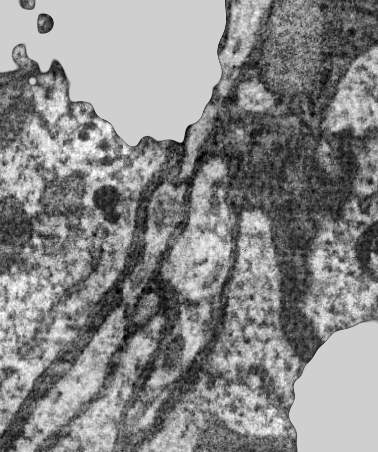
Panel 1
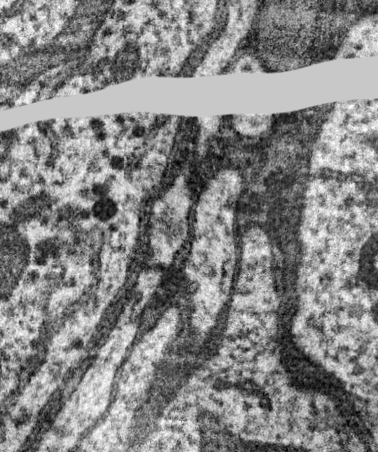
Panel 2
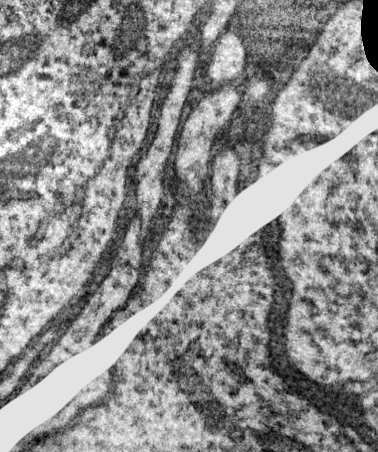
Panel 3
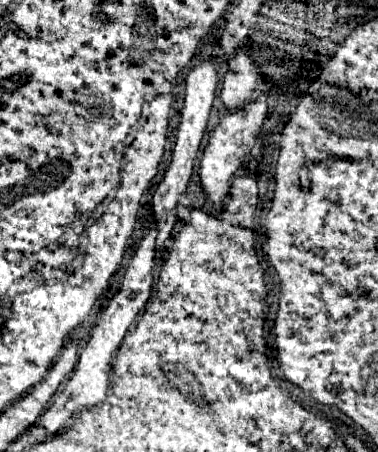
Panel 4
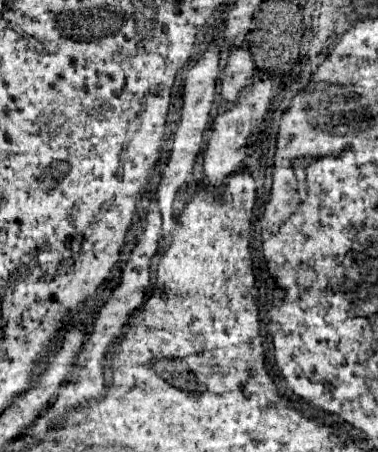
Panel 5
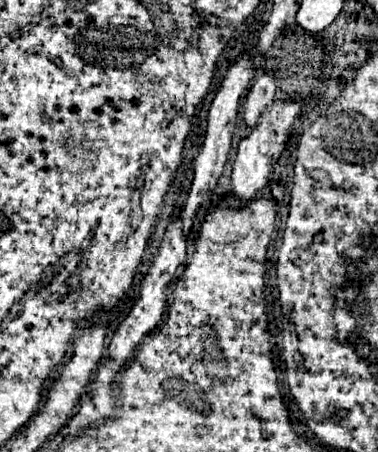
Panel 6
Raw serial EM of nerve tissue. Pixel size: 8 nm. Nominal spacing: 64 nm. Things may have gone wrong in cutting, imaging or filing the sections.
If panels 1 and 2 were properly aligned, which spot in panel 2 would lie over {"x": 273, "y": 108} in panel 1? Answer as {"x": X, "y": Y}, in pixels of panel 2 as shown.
{"x": 276, "y": 129}

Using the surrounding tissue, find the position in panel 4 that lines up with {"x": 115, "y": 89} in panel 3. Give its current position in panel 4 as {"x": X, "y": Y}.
{"x": 127, "y": 113}

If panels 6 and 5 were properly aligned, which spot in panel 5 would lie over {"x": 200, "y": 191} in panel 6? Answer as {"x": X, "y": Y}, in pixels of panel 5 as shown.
{"x": 178, "y": 164}

